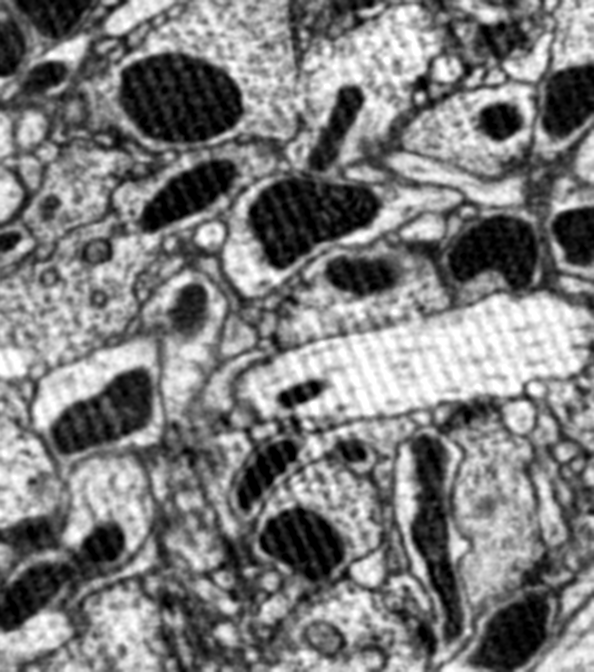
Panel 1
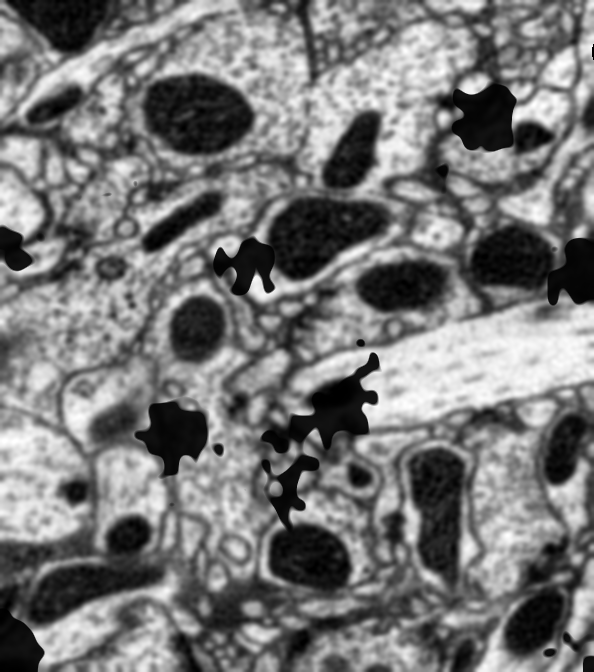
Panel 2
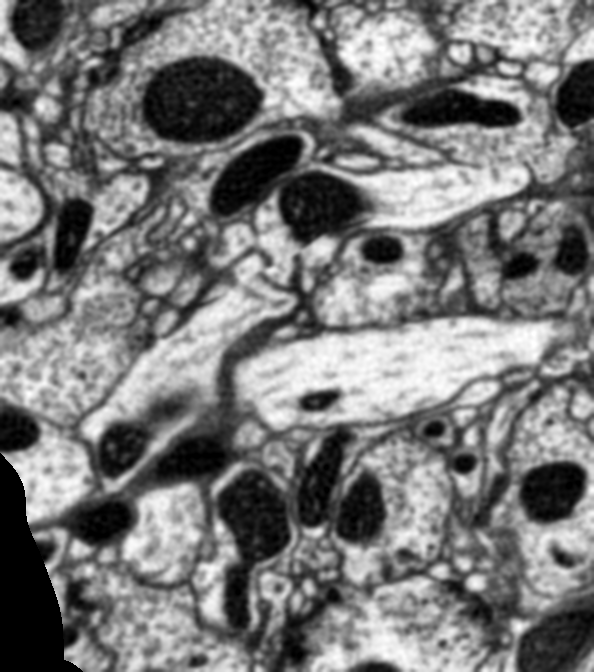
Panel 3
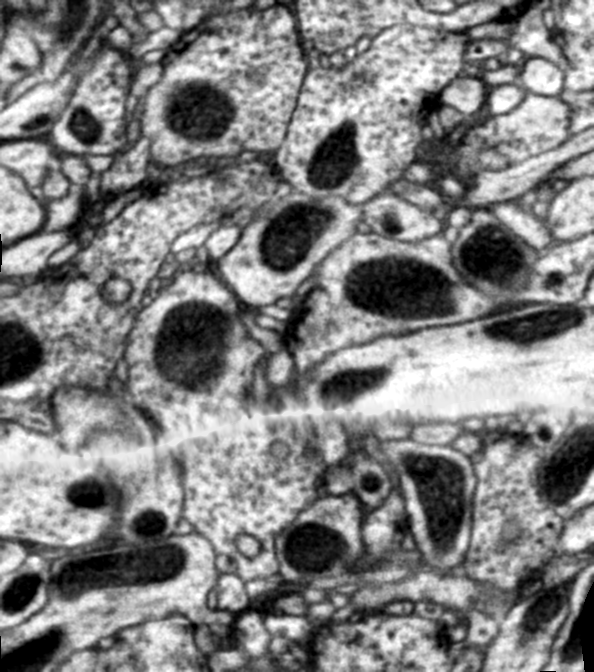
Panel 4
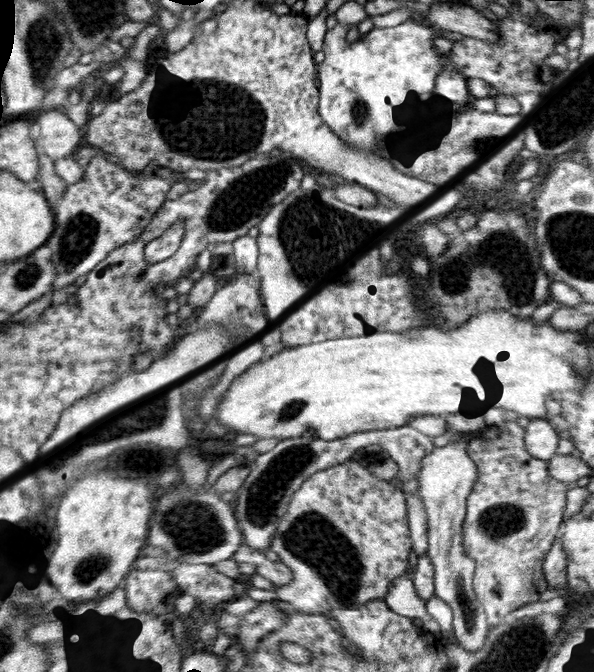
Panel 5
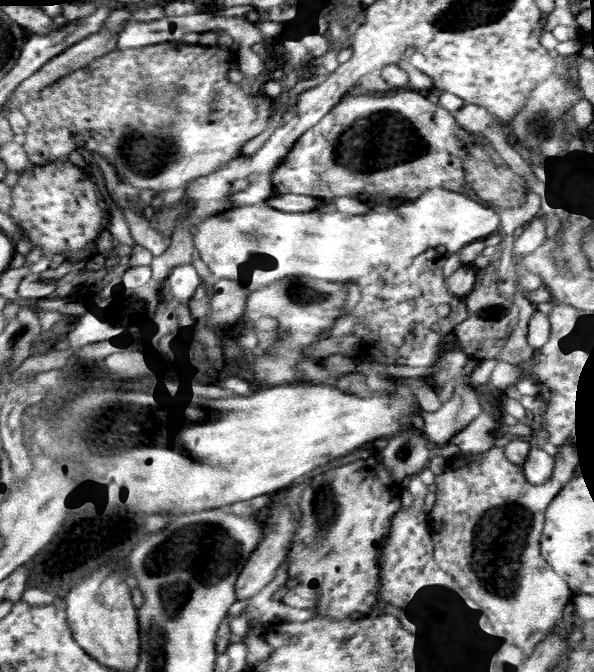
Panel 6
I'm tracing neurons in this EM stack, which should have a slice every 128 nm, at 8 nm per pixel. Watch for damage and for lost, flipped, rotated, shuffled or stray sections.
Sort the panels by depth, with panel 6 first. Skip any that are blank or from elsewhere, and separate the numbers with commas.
6, 3, 5, 1, 2, 4

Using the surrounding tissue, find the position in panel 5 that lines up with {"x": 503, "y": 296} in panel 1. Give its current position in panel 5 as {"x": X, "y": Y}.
{"x": 507, "y": 306}

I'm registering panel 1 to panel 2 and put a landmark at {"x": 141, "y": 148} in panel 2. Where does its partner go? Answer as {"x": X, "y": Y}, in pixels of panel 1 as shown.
{"x": 127, "y": 130}

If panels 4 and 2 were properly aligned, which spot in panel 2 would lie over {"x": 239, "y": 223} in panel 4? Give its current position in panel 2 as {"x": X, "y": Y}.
{"x": 251, "y": 229}

